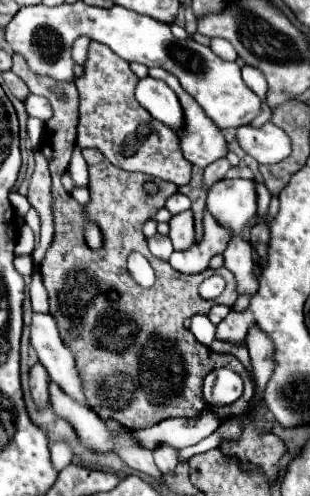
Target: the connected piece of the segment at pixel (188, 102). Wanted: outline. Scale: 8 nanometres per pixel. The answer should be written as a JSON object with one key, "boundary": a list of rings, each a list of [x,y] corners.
{"boundary":[[[159,67],[149,69],[149,75],[155,77],[155,79],[165,81],[165,83],[177,93],[177,97],[179,97],[179,101],[181,101],[181,109],[185,111],[185,125],[181,127],[181,133],[179,133],[179,145],[181,145],[183,157],[185,157],[191,165],[197,165],[197,167],[207,167],[207,165],[211,165],[213,161],[225,157],[229,149],[227,149],[227,143],[225,143],[225,139],[223,139],[223,133],[217,129],[217,125],[215,125],[211,119],[205,117],[203,109],[201,109],[201,107],[197,105],[197,101],[179,85],[177,77],[171,75],[171,73],[165,71],[165,69],[159,69]]]}

